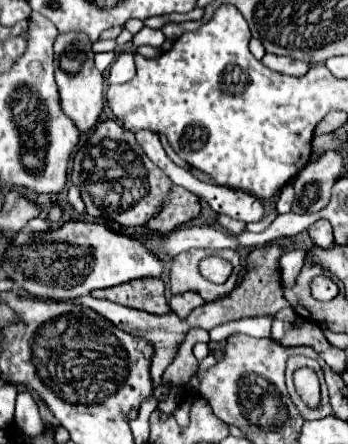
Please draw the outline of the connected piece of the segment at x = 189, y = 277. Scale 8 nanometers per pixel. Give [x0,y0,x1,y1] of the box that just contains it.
[170,249,246,301]

